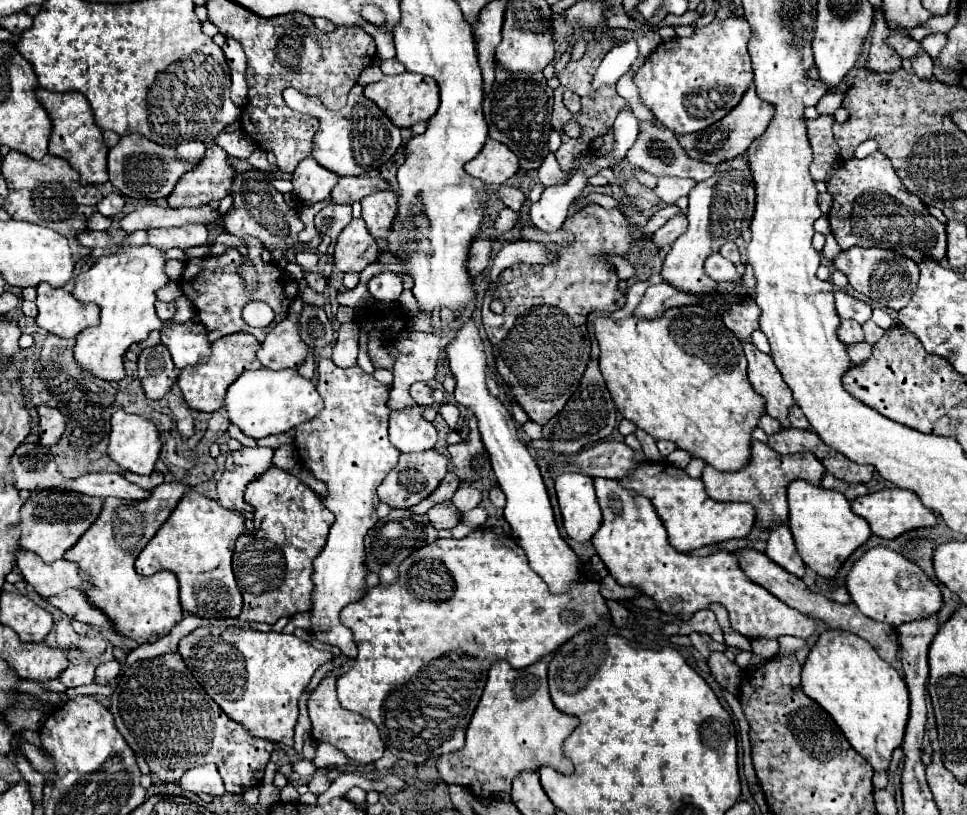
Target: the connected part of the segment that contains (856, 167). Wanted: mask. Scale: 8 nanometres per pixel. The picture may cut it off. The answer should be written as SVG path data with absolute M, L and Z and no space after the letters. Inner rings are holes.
M876 151L866 159L844 161L832 171L828 191L834 197L830 229L842 249L882 247L914 259L914 263L924 259L942 261L946 257L944 225L928 213L926 205L916 195L902 187L900 177L884 153Z

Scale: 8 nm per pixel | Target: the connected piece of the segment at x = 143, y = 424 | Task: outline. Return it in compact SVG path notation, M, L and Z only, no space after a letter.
M118 409L112 415L112 433L110 433L110 445L108 445L108 455L124 469L132 471L138 475L150 475L154 471L154 465L158 461L162 443L160 443L160 433L156 425L142 415L136 413L126 413L124 409Z

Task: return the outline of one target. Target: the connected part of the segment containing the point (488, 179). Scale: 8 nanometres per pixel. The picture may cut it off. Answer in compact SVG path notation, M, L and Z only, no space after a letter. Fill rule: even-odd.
M488 139L484 149L466 163L466 171L488 185L502 185L520 169L520 159L500 141Z

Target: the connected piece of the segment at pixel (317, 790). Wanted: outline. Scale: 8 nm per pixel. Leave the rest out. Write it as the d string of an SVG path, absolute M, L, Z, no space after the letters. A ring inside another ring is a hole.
M316 771L314 775L316 775L316 777L312 777L312 779L310 779L308 789L310 789L314 795L320 795L320 793L324 793L324 791L328 789L330 781L328 781L328 777L326 777L322 771Z

